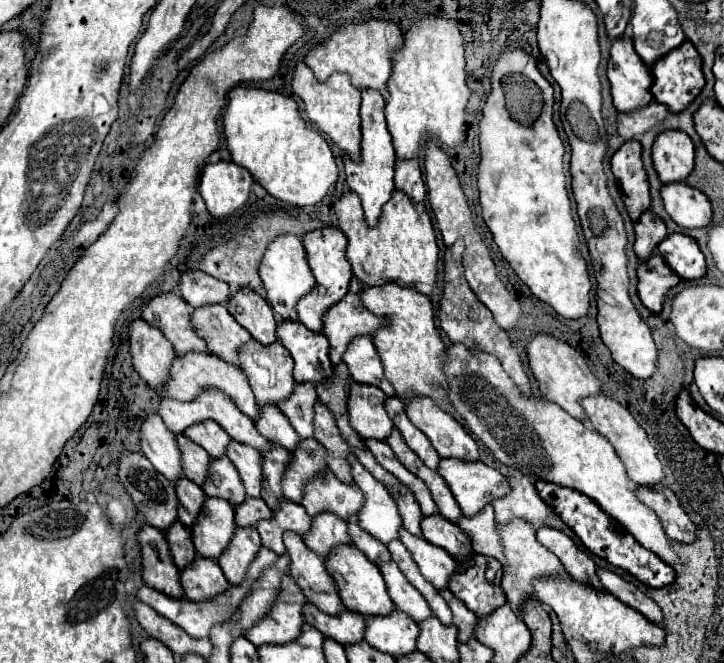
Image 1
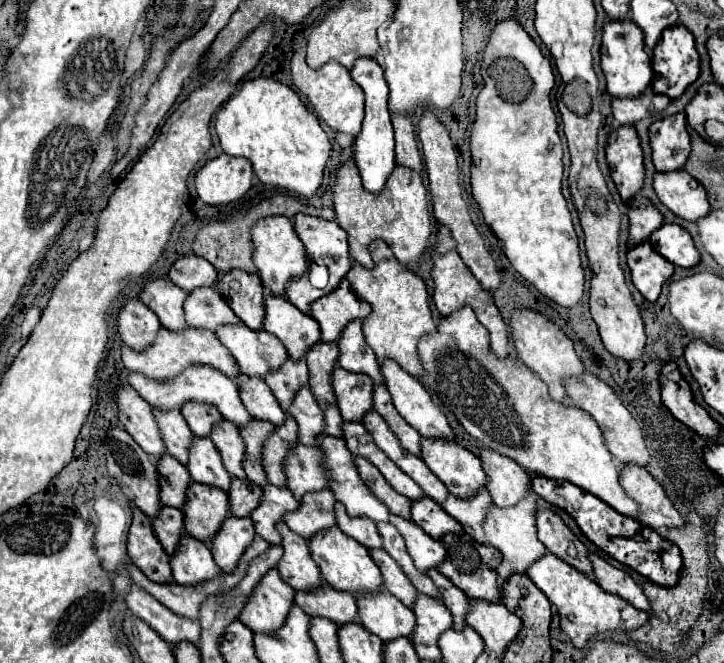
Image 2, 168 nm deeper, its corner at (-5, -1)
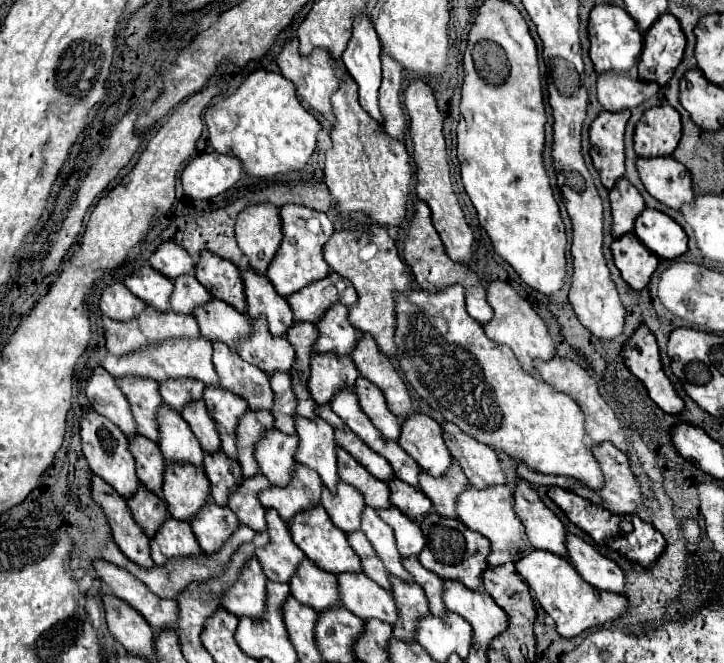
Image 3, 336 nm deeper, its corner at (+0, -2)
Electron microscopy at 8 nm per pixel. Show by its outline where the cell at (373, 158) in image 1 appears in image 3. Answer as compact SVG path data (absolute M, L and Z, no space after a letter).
M359 13L353 21L353 35L349 39L349 45L341 57L347 71L359 85L359 101L361 107L375 117L379 123L383 123L377 95L381 85L381 41L379 35L373 29L371 17Z

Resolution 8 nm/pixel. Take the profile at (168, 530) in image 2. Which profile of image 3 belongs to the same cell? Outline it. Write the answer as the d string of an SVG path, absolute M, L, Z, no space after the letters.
M139 483L137 493L127 499L127 505L129 505L129 511L131 511L133 519L147 533L147 537L153 537L153 533L157 533L157 529L169 517L163 497L145 489L141 483Z

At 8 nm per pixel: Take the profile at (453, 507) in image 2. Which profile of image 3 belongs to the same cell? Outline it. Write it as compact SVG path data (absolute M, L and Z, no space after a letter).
M453 461L451 467L447 469L447 473L441 477L433 477L421 469L419 471L419 487L431 499L435 513L439 513L443 517L457 517L455 497L463 489L469 487L469 481L467 481L465 473L461 471L459 463Z

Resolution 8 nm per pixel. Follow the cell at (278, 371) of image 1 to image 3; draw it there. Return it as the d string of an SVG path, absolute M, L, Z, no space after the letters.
M211 299L205 305L195 307L193 317L197 319L203 337L207 337L209 341L225 341L233 351L235 341L251 333L249 319L221 299Z

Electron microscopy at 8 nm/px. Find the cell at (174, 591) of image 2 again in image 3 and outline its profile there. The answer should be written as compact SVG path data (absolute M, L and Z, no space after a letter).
M239 525L239 529L223 543L223 549L219 549L219 553L215 551L215 553L211 553L211 555L199 553L199 555L195 555L195 557L179 557L179 559L167 561L167 565L163 565L163 567L155 565L155 567L151 567L151 569L143 569L141 565L137 565L137 563L133 563L131 559L127 559L111 539L105 543L105 547L103 547L103 551L101 551L101 557L107 559L109 563L115 563L115 565L125 567L127 571L131 571L131 573L133 573L137 579L141 579L155 595L167 597L167 599L177 599L177 595L179 595L189 583L193 583L193 581L207 581L209 577L221 575L223 569L225 569L225 565L227 565L227 561L229 561L229 557L231 557L231 553L233 553L239 545L251 541L253 535L255 535L253 529L249 529L247 525Z

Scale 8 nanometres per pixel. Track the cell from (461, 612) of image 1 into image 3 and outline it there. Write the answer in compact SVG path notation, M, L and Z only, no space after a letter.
M403 557L401 563L403 563L403 567L413 575L413 579L423 587L423 591L425 591L425 595L427 595L429 611L431 611L433 615L437 615L437 617L445 617L445 611L447 611L447 609L445 609L443 599L441 599L441 595L443 595L443 581L441 581L435 573L427 571L427 569L417 561L417 557Z

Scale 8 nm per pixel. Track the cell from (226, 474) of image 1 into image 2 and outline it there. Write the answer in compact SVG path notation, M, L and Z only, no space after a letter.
M196 438L196 444L192 444L192 460L188 460L188 470L192 472L194 482L216 486L224 492L230 492L232 476L224 468L222 456L210 438Z

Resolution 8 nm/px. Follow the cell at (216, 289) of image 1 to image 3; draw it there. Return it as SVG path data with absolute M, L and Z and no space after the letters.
M161 243L157 251L149 257L149 263L155 271L163 273L169 279L193 273L195 269L195 261L189 257L189 253L175 243Z

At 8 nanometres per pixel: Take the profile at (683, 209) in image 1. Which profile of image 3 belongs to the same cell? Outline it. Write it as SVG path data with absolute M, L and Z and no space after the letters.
M673 155L667 157L637 157L639 177L651 197L667 207L681 209L683 203L693 199L691 175L683 163Z

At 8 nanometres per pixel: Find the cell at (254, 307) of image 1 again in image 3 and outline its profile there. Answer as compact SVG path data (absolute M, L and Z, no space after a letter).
M203 251L195 265L195 277L213 297L227 301L229 305L245 313L245 293L237 265Z

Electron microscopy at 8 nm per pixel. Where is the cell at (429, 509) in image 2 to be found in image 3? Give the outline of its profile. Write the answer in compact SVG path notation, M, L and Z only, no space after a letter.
M391 477L387 485L391 491L391 503L399 507L409 519L421 521L421 517L431 513L431 501L425 497L421 489L413 489L413 485L407 485L397 477Z

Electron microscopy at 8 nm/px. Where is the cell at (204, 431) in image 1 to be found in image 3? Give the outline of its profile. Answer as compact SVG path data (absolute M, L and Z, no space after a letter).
M167 379L159 385L159 395L175 411L181 411L187 401L203 399L205 383L197 379Z

